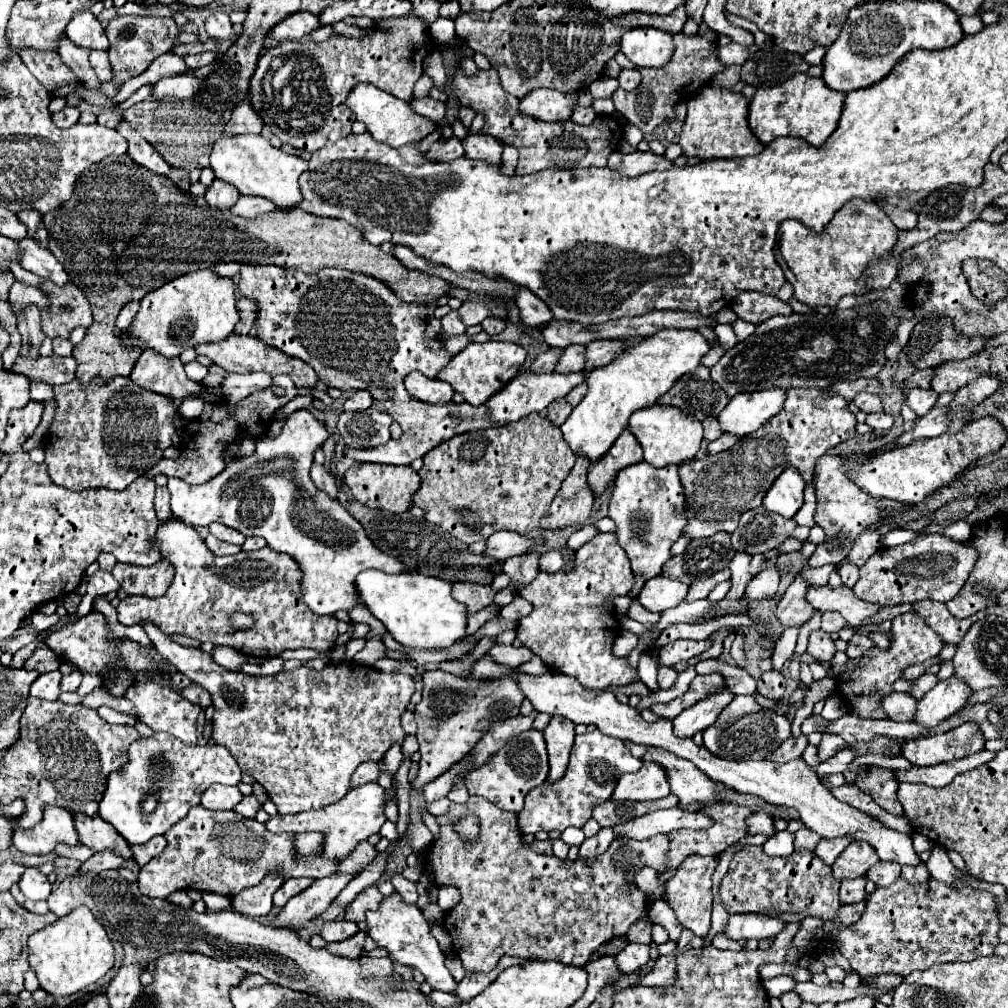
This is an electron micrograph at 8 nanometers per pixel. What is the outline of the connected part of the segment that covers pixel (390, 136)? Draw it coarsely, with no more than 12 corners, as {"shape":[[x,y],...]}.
{"shape":[[356,84],[348,108],[378,142],[400,148],[434,130],[408,102]]}

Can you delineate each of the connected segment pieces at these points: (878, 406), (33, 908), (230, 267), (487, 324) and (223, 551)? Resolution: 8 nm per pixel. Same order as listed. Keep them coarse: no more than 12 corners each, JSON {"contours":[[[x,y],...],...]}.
{"contours":[[[868,392],[854,398],[862,412],[882,412],[882,402]],[[12,886],[16,902],[30,912],[46,914],[46,902],[32,902],[20,894],[18,886]],[[238,262],[218,264],[214,272],[234,278],[240,272]],[[488,316],[482,322],[484,332],[490,336],[506,328],[502,318]],[[212,534],[206,546],[216,556],[238,554],[242,548],[216,540]]]}

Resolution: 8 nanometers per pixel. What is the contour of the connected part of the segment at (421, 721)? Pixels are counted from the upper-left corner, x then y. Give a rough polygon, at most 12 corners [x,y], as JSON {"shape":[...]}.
{"shape":[[422,674],[424,792],[498,720],[518,716],[512,678],[464,682]]}

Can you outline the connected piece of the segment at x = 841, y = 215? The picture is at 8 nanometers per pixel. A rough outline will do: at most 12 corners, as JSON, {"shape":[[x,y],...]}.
{"shape":[[854,198],[822,232],[778,230],[778,264],[806,306],[864,294],[896,244],[876,202]]}

